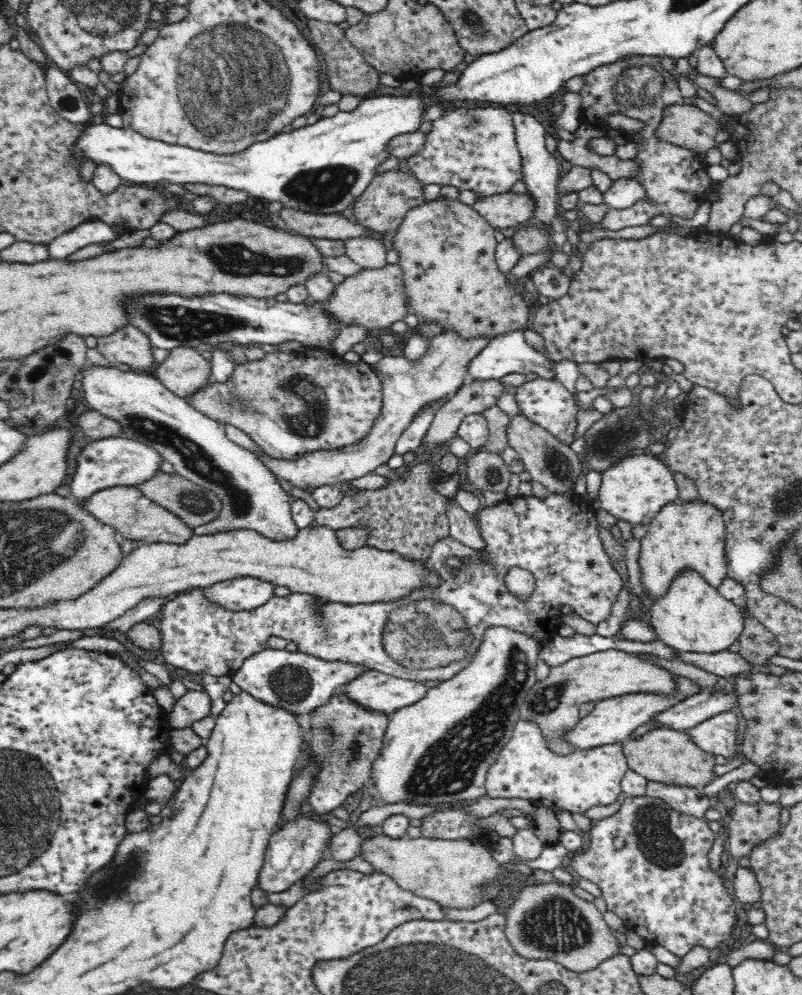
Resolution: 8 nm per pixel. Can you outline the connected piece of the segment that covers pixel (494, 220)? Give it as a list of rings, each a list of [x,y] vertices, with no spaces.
[[[508,191],[476,201],[473,207],[493,227],[514,228],[534,220],[537,202],[529,192]]]

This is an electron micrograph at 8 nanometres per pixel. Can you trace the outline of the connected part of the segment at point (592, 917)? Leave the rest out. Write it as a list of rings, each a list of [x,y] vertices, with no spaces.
[[[559,879],[524,886],[512,904],[502,908],[504,933],[525,959],[554,961],[573,973],[587,973],[621,952],[621,944],[594,903],[576,895],[574,886]]]

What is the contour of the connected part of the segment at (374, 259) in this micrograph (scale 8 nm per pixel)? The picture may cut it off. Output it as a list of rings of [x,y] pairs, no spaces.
[[[354,238],[346,241],[347,255],[363,269],[379,269],[386,266],[390,245],[375,238]]]

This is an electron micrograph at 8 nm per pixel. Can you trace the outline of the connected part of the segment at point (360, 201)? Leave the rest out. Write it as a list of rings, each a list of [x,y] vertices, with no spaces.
[[[398,171],[380,173],[378,178],[372,180],[369,188],[354,202],[354,218],[360,224],[367,226],[375,232],[390,232],[400,226],[405,214],[413,208],[424,204],[422,189],[425,185],[420,183],[414,175]]]

